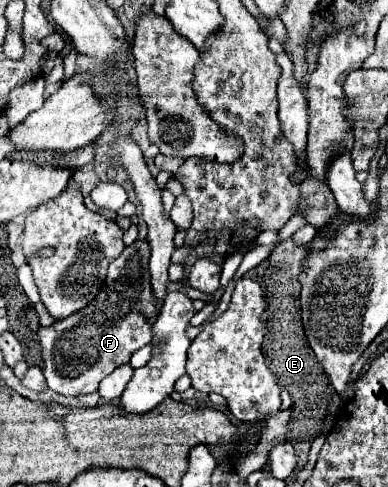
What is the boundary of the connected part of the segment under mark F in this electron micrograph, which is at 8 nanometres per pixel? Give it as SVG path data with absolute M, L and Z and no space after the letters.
M137 239L125 251L109 265L107 281L103 283L97 299L93 299L87 307L81 311L69 315L67 319L57 321L51 327L39 329L39 341L41 341L41 357L43 357L43 375L47 379L49 389L61 393L61 395L85 395L97 391L97 385L103 377L107 377L117 367L129 363L131 355L147 345L151 341L151 329L157 313L155 295L151 291L151 275L149 275L149 245L147 241Z

